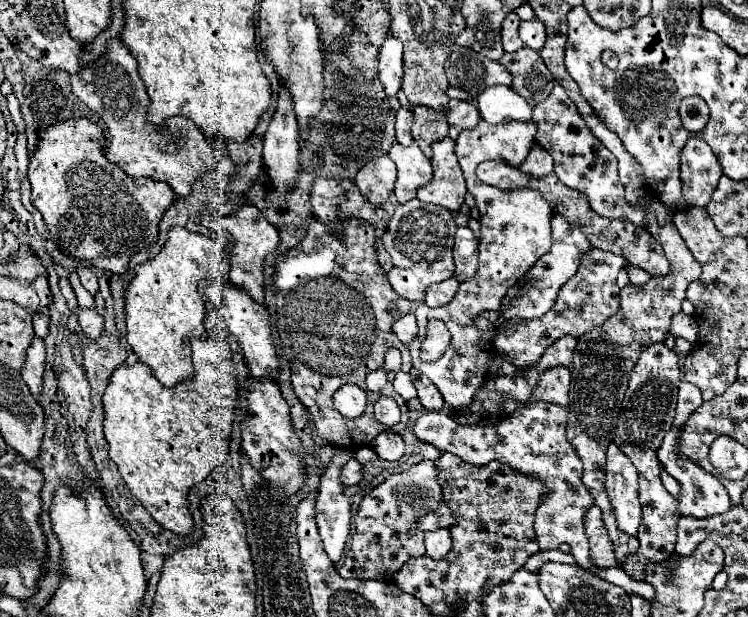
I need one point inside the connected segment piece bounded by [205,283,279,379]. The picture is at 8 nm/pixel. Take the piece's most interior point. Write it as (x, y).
(248, 320)

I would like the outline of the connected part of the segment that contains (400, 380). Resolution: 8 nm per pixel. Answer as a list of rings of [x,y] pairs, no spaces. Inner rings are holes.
[[[397,373],[397,375],[395,375],[393,387],[395,387],[395,391],[397,391],[403,399],[407,399],[407,401],[409,401],[411,397],[417,397],[417,391],[413,389],[411,379],[409,379],[409,375],[405,375],[405,373]]]

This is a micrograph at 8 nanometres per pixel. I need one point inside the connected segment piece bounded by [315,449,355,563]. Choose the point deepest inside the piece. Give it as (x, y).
(332, 506)

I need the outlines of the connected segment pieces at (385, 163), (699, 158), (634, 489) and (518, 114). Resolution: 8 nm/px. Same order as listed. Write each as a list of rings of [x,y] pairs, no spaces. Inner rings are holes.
[[[383,155],[379,159],[373,159],[371,163],[365,163],[365,167],[361,167],[361,171],[357,173],[355,183],[365,199],[375,205],[385,205],[393,191],[395,179],[395,163],[389,159],[389,155]]]
[[[691,137],[681,153],[681,183],[683,183],[683,209],[707,207],[711,195],[723,175],[719,159],[707,143]]]
[[[615,443],[607,449],[607,469],[605,469],[605,489],[613,505],[619,531],[629,537],[637,535],[641,523],[641,503],[639,503],[639,473],[635,465]]]
[[[487,87],[477,97],[477,107],[481,113],[481,119],[487,123],[509,123],[509,121],[521,121],[529,123],[533,107],[511,87]]]

